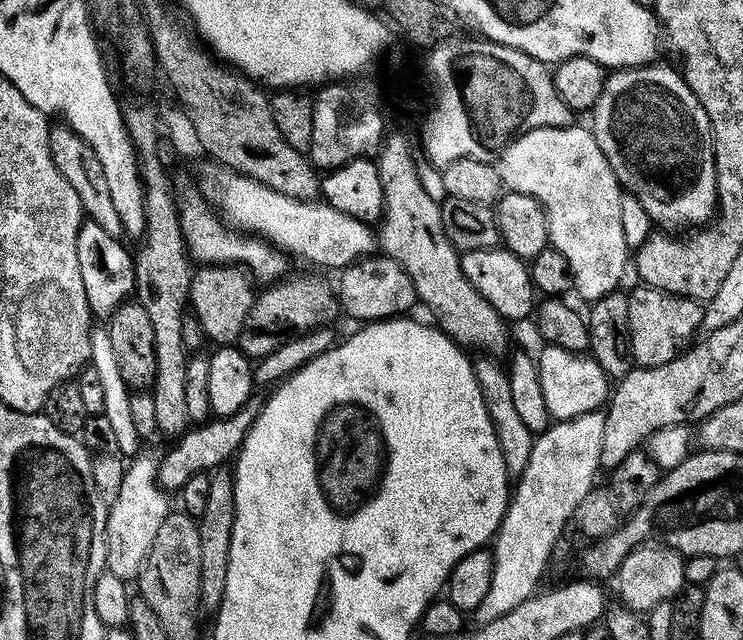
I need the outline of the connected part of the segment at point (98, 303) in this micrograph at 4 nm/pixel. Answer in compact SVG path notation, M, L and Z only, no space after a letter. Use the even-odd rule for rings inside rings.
M85 219L78 230L78 270L82 270L82 287L86 290L86 302L90 306L93 317L107 318L114 314L114 310L119 304L125 303L135 293L136 290L136 270L133 257L130 252L120 245L121 241L117 237L106 234L98 222Z

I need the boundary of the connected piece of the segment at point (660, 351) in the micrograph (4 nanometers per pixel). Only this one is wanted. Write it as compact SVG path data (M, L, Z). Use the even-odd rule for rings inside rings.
M641 283L639 287L627 293L632 363L637 369L653 370L675 359L689 347L691 336L704 320L704 312L700 309L703 308L701 301L691 300L689 296L670 294L666 290L651 288L646 283Z

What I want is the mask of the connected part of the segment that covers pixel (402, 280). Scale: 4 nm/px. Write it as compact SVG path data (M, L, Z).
M369 254L360 257L352 264L346 265L339 273L338 295L343 315L353 316L356 322L375 322L403 317L412 307L417 307L418 301L414 282L410 282L410 274L398 266L388 256Z

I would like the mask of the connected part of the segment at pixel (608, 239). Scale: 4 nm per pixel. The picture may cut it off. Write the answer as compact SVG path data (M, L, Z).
M587 127L584 128L535 128L524 132L504 151L498 167L505 189L530 194L546 210L551 247L562 250L562 255L570 261L576 283L575 295L595 302L621 287L624 267L630 264L630 250L626 246L626 238L622 238L621 186L616 181L610 162L606 162L606 154L602 154L595 135Z

